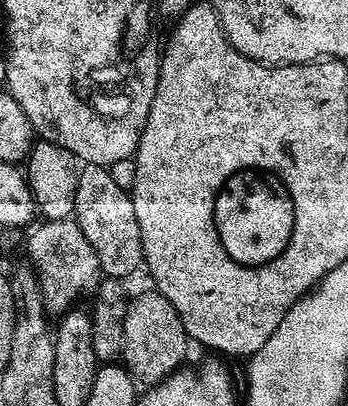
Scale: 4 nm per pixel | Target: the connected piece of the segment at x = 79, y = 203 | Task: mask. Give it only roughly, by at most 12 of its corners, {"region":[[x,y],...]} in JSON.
{"region":[[99,164],[80,168],[74,218],[101,273],[144,264],[131,195]]}

